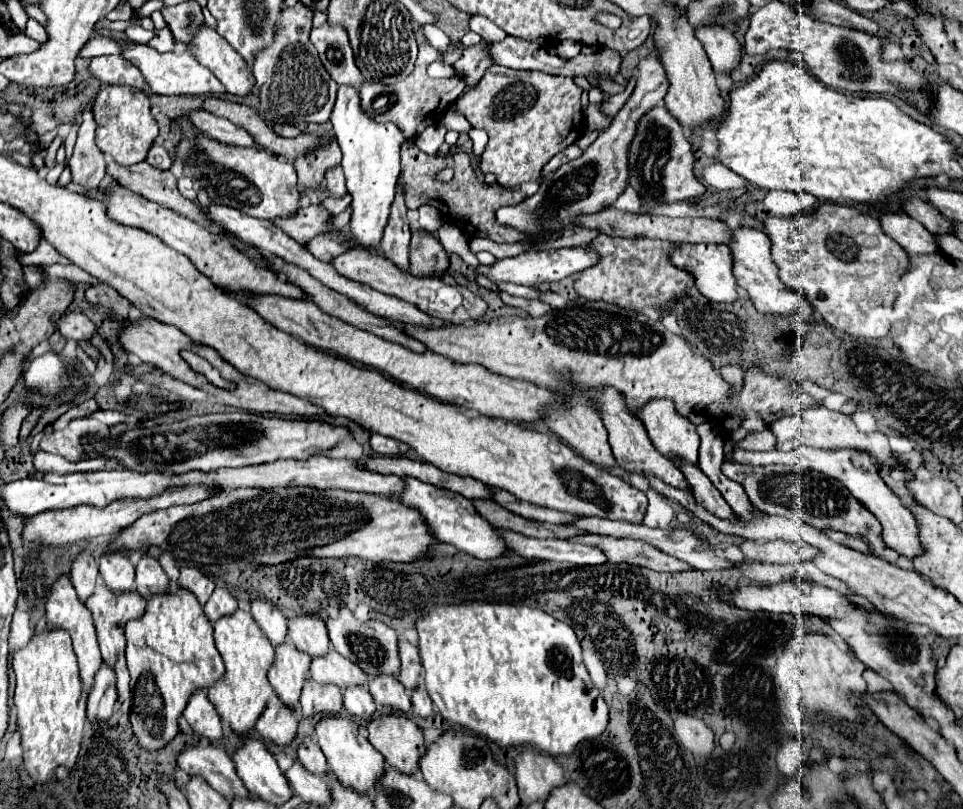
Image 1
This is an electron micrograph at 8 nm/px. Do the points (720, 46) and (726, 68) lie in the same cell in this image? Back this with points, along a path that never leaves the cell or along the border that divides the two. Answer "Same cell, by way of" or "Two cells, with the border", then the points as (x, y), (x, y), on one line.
Same cell, by way of (727, 57)

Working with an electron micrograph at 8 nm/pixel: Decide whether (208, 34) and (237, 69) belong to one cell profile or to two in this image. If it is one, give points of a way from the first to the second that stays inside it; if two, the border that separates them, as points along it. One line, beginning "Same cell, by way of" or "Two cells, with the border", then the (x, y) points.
Same cell, by way of (225, 70)

